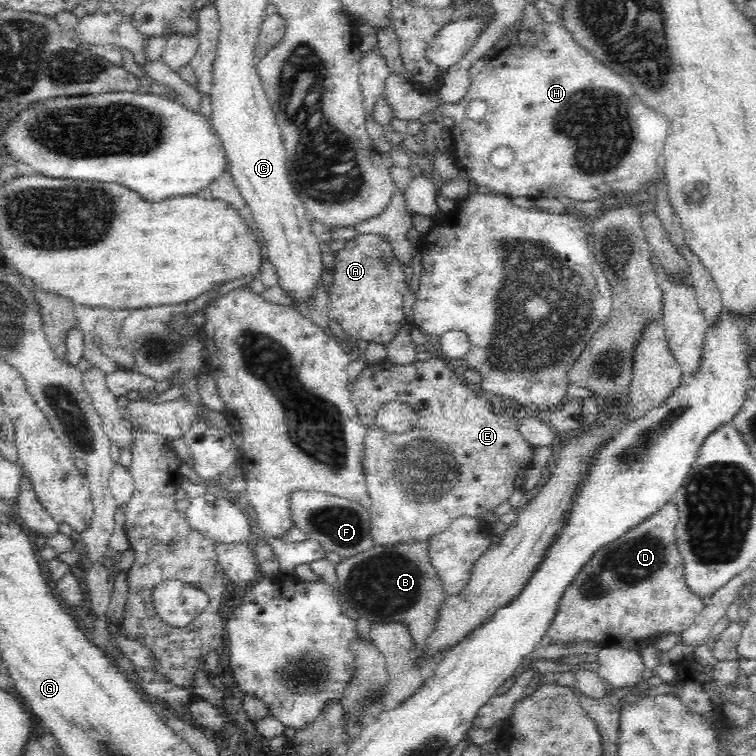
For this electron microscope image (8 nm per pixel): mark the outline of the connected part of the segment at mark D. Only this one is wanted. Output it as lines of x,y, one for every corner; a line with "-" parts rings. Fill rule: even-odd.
674,495
654,514
632,524
612,542
594,550
562,590
546,634
553,642
592,640
602,649
638,651
663,633
684,632
700,616
705,601
687,583
683,558
675,544
679,510

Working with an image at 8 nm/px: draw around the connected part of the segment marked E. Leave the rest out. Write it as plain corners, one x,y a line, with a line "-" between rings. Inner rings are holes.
430,359
406,367
387,361
367,365
350,389
358,421
364,426
360,442
361,472
371,498
369,513
375,544
429,540
461,516
476,518
482,512
496,508
526,480
527,471
532,467
533,448
519,432
521,419
496,414
490,397
470,389
461,373
452,370
446,362
-
390,400
410,403
419,412
420,422
413,431
388,434
372,424
374,410

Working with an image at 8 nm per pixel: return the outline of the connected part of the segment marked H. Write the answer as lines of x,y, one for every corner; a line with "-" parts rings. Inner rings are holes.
527,4
524,10
520,12
520,16
508,24
500,36
494,40
494,44
479,56
470,66
470,88
468,94
458,104
448,104
440,102
436,106
436,120
443,122
444,124
450,120
449,126
453,137
454,151
453,157
456,168
459,174
466,180
472,181
474,184
487,191
489,194
500,195
505,197
526,196
526,198
557,198
563,199
565,197
572,198
574,204
587,204
590,200
603,200
605,199
606,192
610,190
620,189
626,192
637,193
643,189
650,182
654,182
660,175
660,169
656,160
663,151
668,132
667,118
655,110
647,107
637,96
634,91
628,85
628,82
614,74
608,67
602,65
600,61
590,56
590,53
586,49
574,42
572,35
566,31
562,26
562,23
556,21
548,23
544,21
544,18
540,16
540,12
536,9
534,4
-
473,100
482,100
486,102
488,108
484,117
481,120
473,121
466,116
466,107
-
500,147
506,147
514,153
514,158
510,166
506,168
496,168
490,160
490,155
494,150

